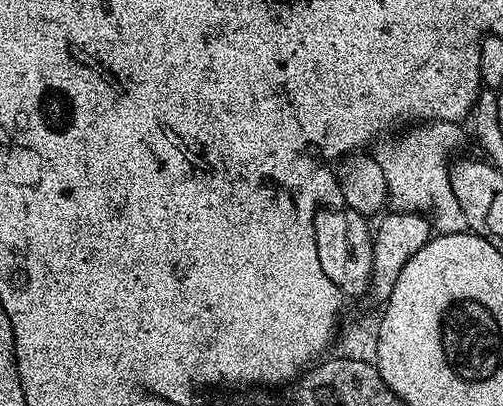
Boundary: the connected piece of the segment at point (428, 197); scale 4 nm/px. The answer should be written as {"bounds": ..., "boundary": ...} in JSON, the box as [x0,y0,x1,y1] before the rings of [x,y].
{"bounds":[373,123,467,223],"boundary":[[[442,123],[439,128],[430,126],[438,125],[415,126],[418,127],[415,131],[400,136],[392,146],[379,142],[373,148],[374,159],[384,171],[384,181],[388,181],[389,206],[394,211],[435,211],[438,215],[454,215],[458,223],[465,222],[464,209],[460,209],[460,201],[452,193],[448,164],[452,159],[450,154],[465,145],[467,132],[462,132],[458,123]]]}

